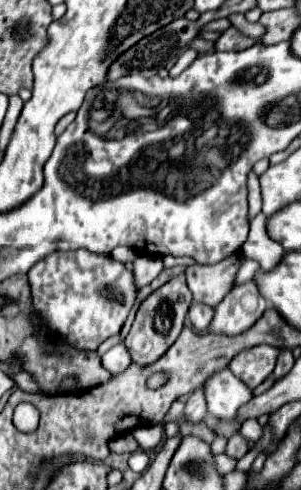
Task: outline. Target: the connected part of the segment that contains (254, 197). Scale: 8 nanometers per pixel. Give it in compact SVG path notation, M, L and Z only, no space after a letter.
M251 171L249 173L249 209L253 209L249 213L249 219L255 219L257 213L261 213L261 187L259 187L259 179L257 175Z

